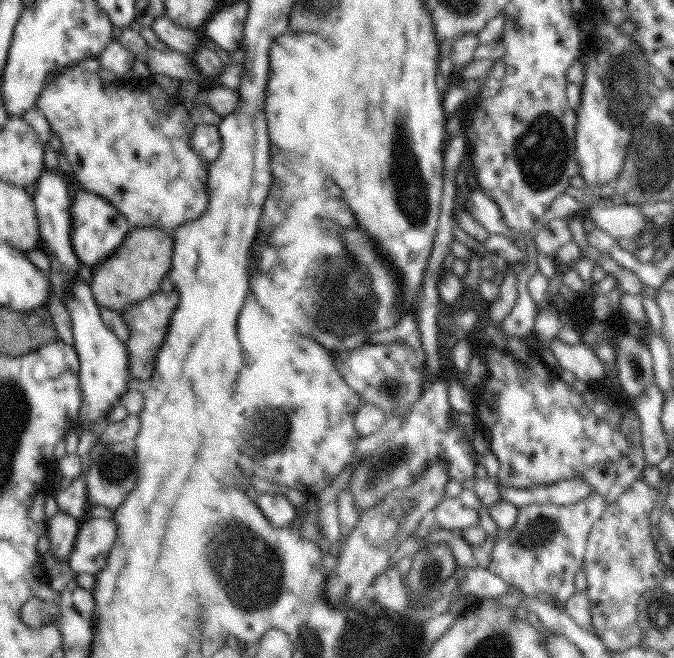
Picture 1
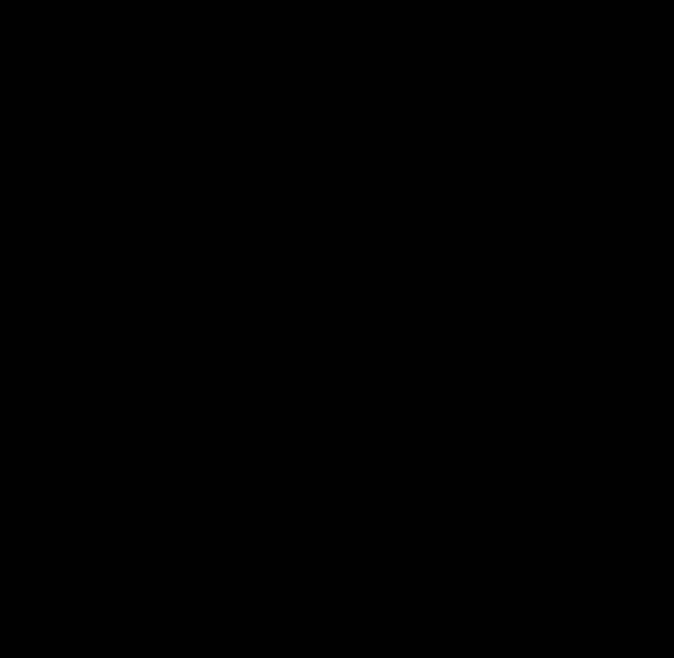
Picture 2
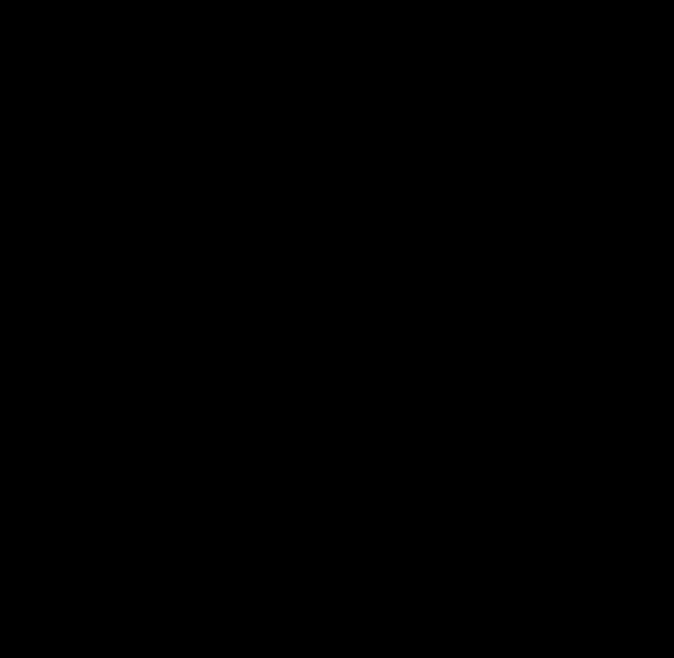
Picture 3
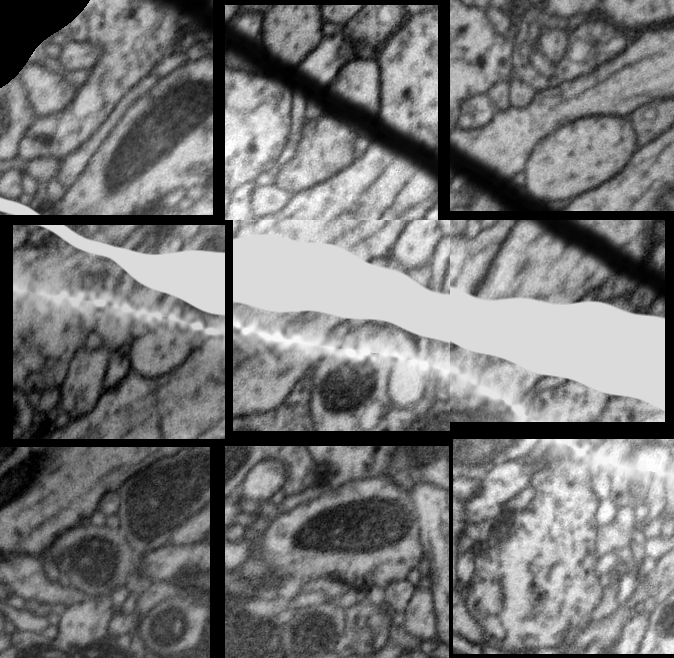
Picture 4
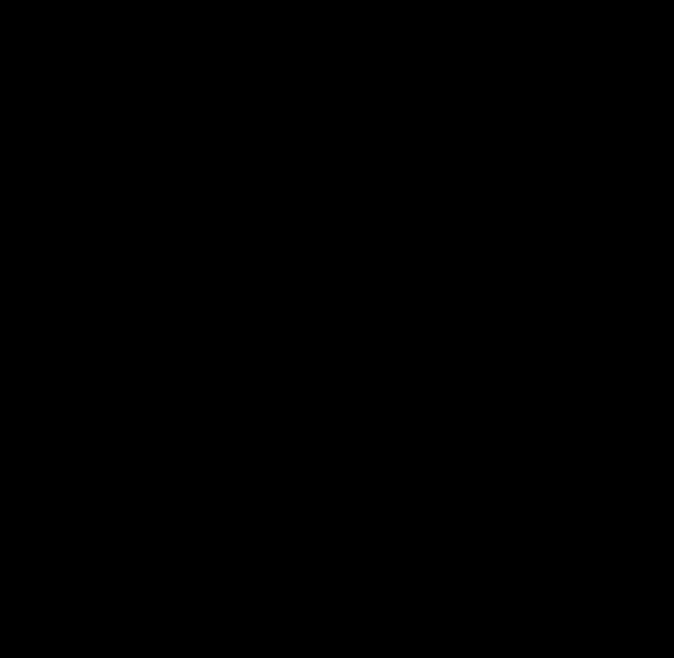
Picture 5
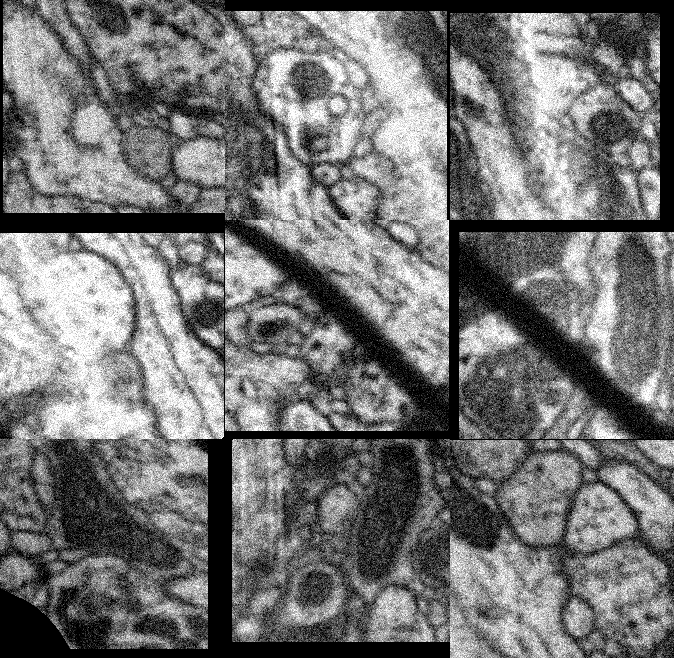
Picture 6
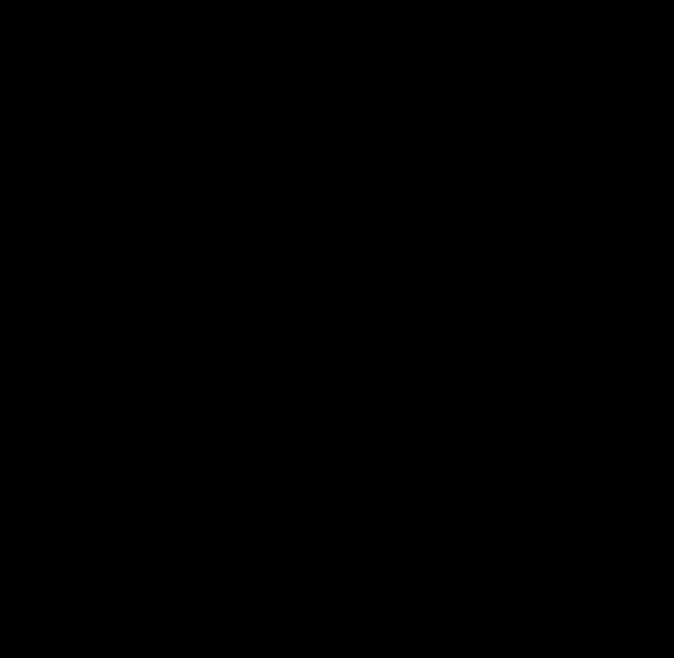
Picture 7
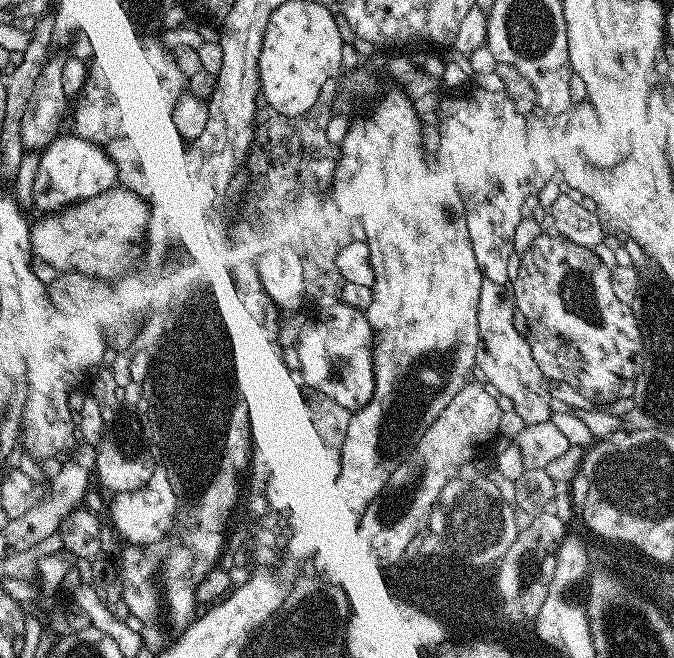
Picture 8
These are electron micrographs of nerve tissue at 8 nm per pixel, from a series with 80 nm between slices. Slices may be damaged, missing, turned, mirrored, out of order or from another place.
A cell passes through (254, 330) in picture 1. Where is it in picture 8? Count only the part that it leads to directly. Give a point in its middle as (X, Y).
(281, 274)

